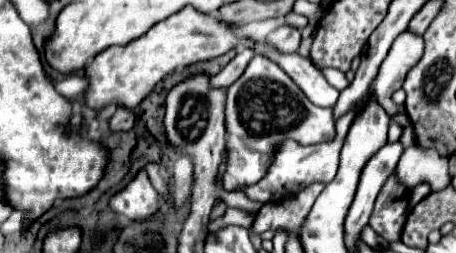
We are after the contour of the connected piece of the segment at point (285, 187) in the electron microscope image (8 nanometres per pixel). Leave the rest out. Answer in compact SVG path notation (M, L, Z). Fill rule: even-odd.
M359 105L355 107L355 111L351 115L343 115L343 119L339 119L337 123L337 139L333 139L331 143L317 143L317 145L299 145L297 141L293 139L285 139L281 143L275 145L273 149L273 161L265 173L265 177L261 181L257 181L255 185L249 185L249 187L239 187L237 191L245 193L251 201L255 203L271 203L271 201L285 201L285 199L291 199L295 195L299 195L299 191L307 189L309 185L313 183L331 183L335 173L337 173L337 163L339 163L339 151L341 151L341 145L343 145L343 139L345 139L345 133L351 125L351 119L355 117Z

